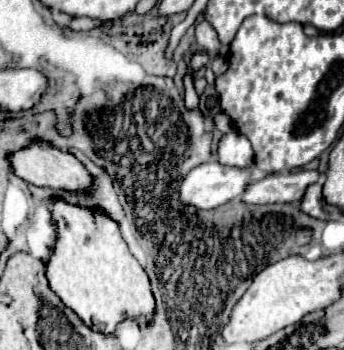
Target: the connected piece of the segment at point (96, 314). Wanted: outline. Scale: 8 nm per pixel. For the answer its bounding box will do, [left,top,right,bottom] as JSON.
[45,199,155,333]

